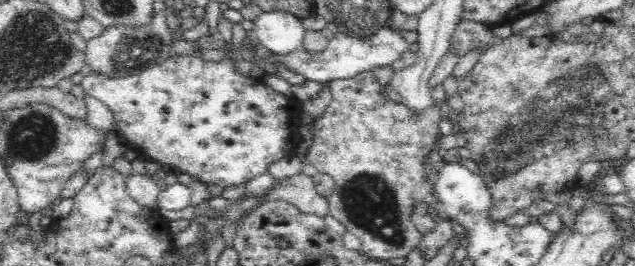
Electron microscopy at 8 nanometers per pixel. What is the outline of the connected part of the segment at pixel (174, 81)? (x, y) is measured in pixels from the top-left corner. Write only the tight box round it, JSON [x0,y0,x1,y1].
[81,48,302,190]

